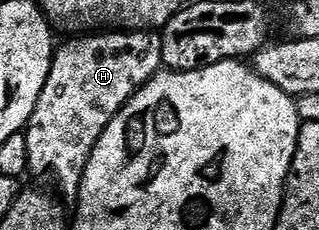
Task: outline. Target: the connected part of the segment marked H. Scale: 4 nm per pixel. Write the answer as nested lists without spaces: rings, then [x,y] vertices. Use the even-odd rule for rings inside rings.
[[[148,30],[89,32],[68,40],[70,42],[65,42],[62,46],[60,43],[56,47],[47,84],[43,84],[43,92],[39,92],[39,104],[35,104],[35,112],[31,112],[31,120],[23,133],[27,140],[28,173],[34,174],[39,181],[46,182],[49,186],[57,185],[56,193],[62,199],[73,200],[81,187],[91,152],[95,144],[99,144],[99,136],[103,136],[107,124],[115,120],[117,113],[129,103],[135,92],[139,92],[139,88],[143,88],[156,74],[161,73],[163,40],[160,33]]]

